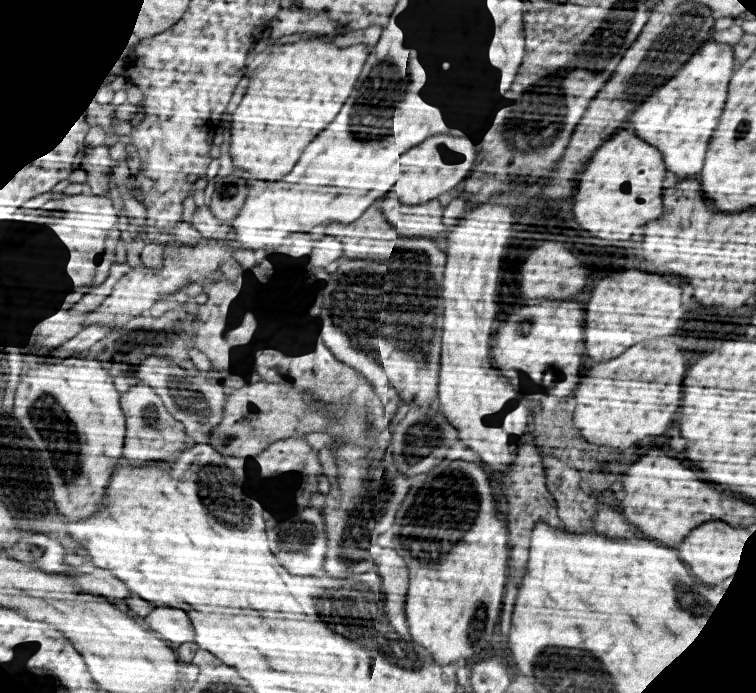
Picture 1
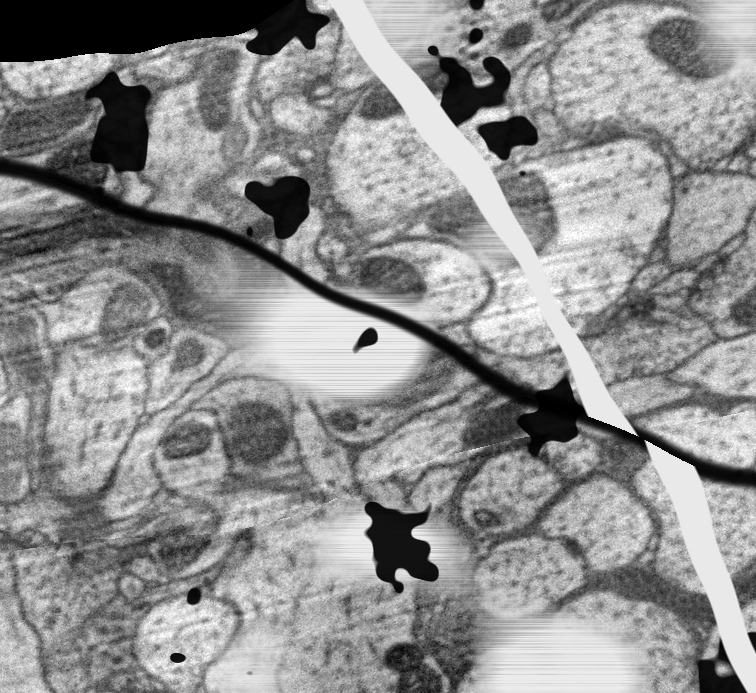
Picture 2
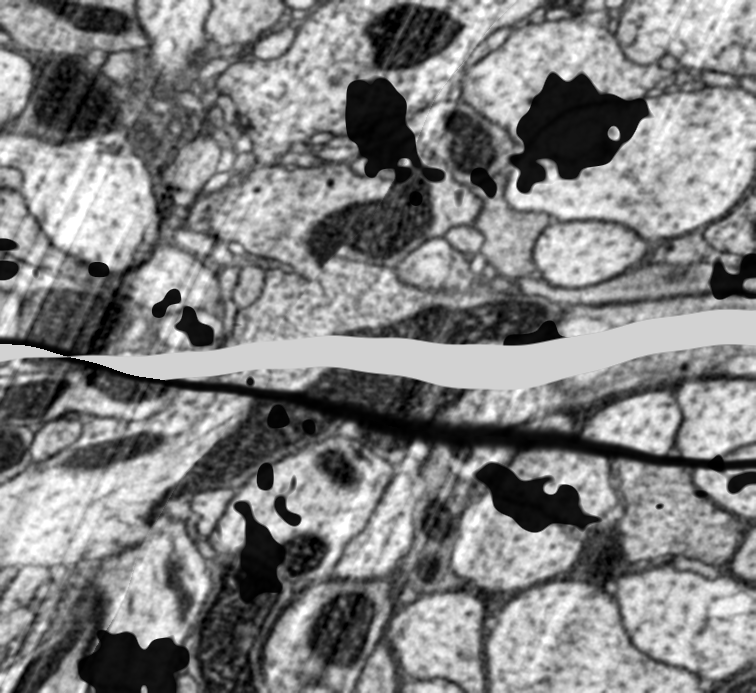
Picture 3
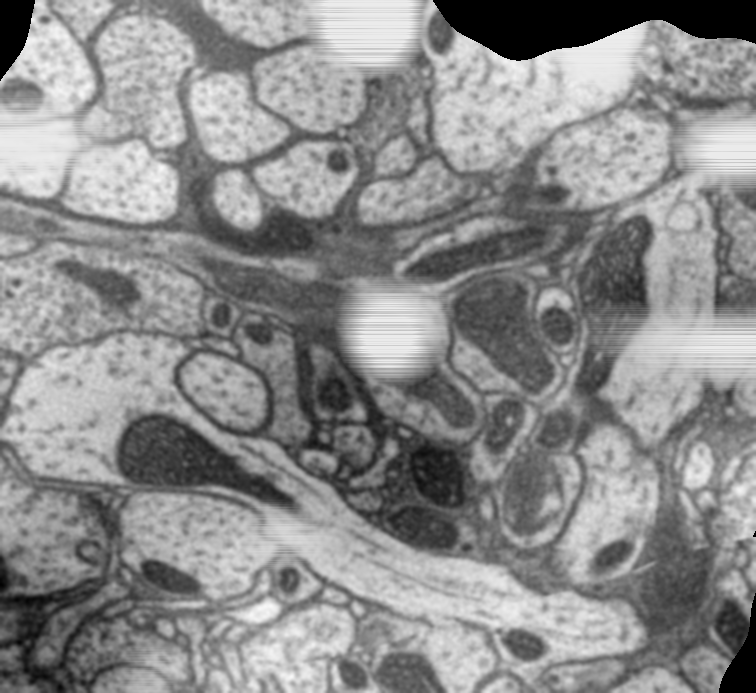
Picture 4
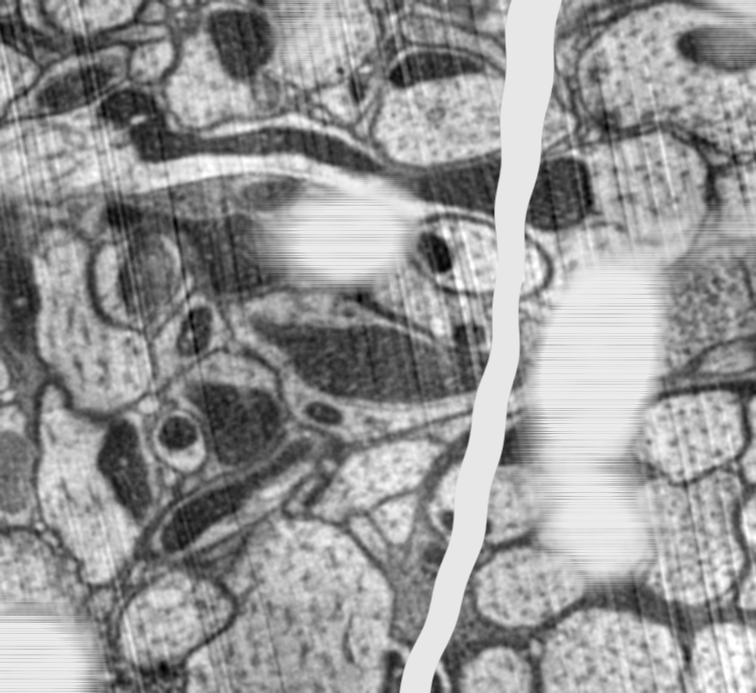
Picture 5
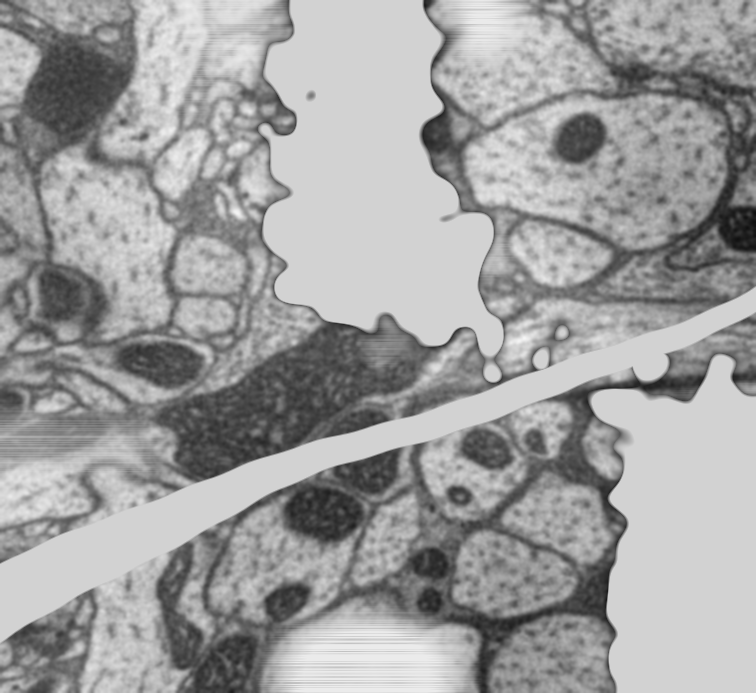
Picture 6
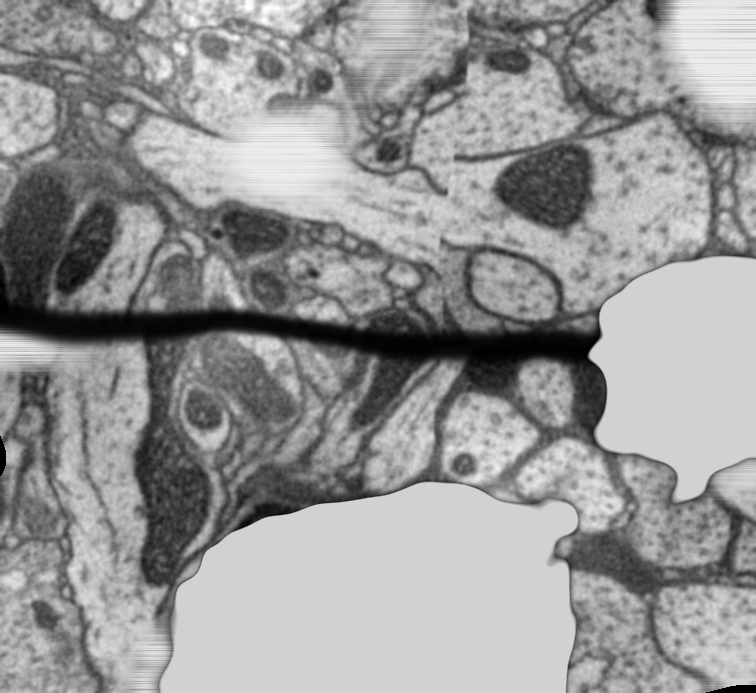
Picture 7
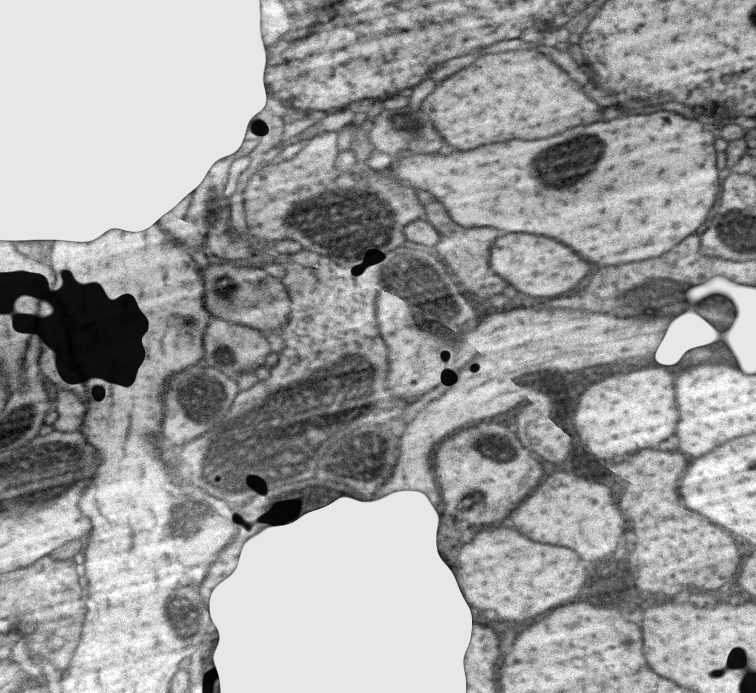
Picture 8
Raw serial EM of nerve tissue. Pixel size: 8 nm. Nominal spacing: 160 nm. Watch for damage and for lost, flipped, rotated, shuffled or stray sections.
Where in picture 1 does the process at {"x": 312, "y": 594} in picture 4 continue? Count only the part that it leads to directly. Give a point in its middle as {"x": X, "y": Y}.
{"x": 230, "y": 194}

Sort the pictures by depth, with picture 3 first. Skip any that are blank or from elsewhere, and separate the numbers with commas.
3, 6, 8, 1, 7, 4, 5, 2

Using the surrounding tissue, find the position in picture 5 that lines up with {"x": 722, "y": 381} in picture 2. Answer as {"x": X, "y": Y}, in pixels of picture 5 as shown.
{"x": 755, "y": 366}

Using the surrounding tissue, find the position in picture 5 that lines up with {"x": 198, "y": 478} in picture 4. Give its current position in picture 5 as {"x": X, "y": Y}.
{"x": 480, "y": 169}

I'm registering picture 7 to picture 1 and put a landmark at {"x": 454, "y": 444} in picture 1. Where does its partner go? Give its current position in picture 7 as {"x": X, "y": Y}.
{"x": 349, "y": 471}

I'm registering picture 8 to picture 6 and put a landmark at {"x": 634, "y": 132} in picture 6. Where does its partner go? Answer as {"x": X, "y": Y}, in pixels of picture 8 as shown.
{"x": 632, "y": 149}

